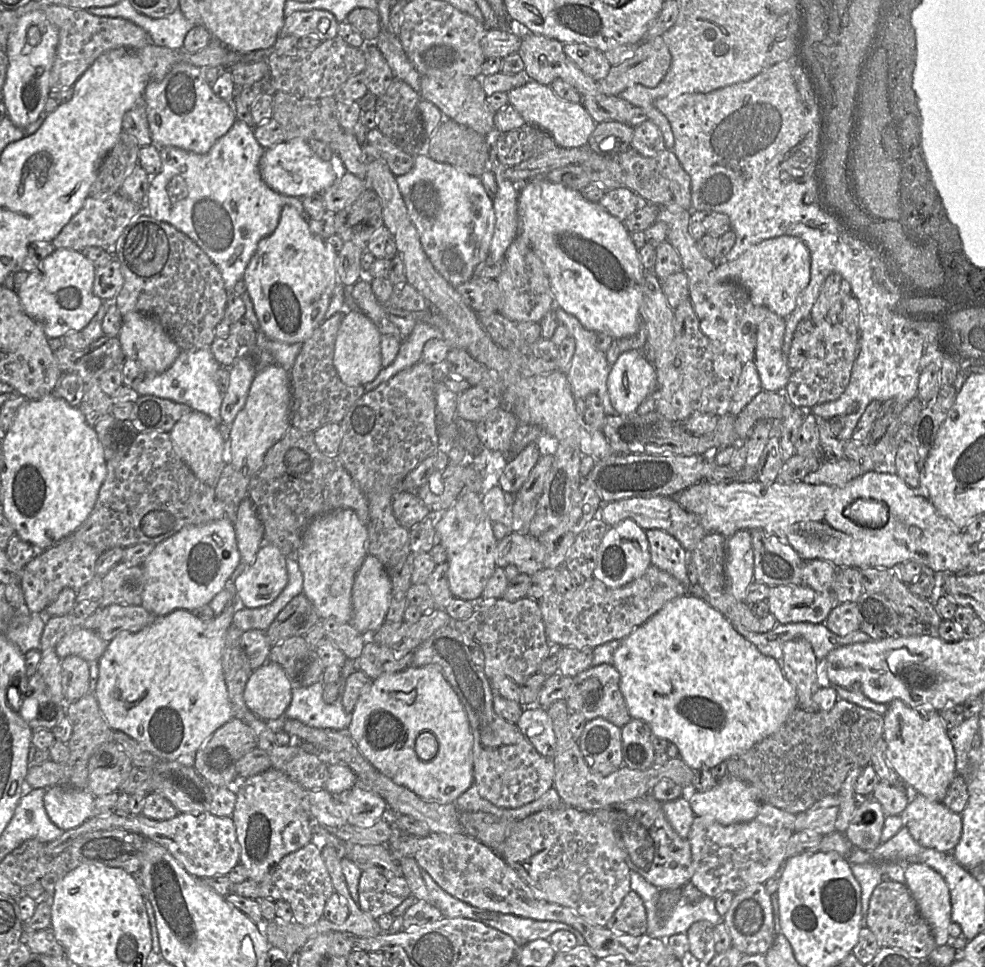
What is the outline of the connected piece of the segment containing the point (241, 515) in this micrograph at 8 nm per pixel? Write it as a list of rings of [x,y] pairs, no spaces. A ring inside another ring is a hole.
[[[249,497],[239,503],[234,527],[240,562],[227,580],[226,589],[231,598],[221,614],[210,622],[204,622],[187,610],[174,610],[165,616],[157,617],[139,632],[122,632],[117,635],[108,642],[98,661],[99,678],[94,695],[108,725],[136,740],[159,760],[172,762],[190,759],[218,728],[235,717],[224,680],[223,647],[234,614],[244,607],[237,596],[235,580],[254,563],[257,552],[265,542],[264,526]]]

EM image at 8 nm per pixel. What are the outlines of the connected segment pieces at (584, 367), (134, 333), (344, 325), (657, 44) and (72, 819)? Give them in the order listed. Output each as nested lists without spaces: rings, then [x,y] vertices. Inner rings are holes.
[[[555,307],[555,312],[559,324],[551,339],[553,343],[558,347],[569,334],[575,340],[575,352],[567,372],[573,395],[584,399],[587,395],[594,393],[600,398],[606,415],[619,415],[611,404],[607,388],[607,379],[612,365],[608,363],[605,353],[601,352],[597,347],[597,333],[585,328],[575,316],[561,307]]]
[[[136,311],[123,315],[118,338],[125,358],[140,363],[146,373],[166,371],[181,352],[155,317]]]
[[[346,310],[337,333],[333,357],[335,369],[343,383],[359,386],[375,379],[382,369],[381,336],[376,325],[364,313]]]
[[[662,36],[643,42],[635,53],[617,66],[612,66],[608,75],[600,81],[601,92],[609,96],[619,96],[626,88],[641,84],[655,88],[665,77],[671,65],[671,54]]]
[[[57,784],[46,790],[43,801],[50,820],[61,830],[68,831],[94,815],[94,800],[88,788]]]

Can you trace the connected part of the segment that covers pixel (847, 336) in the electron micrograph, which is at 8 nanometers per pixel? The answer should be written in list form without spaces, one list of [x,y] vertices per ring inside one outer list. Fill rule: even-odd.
[[[827,318],[815,323],[815,328],[809,342],[804,342],[800,353],[800,368],[789,366],[789,381],[783,390],[788,401],[795,407],[809,410],[817,404],[836,400],[846,389],[851,371],[858,354],[858,337],[850,333],[842,324],[831,323]]]

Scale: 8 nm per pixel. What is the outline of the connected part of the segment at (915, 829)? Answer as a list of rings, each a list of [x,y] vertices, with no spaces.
[[[913,793],[900,816],[913,839],[925,848],[951,853],[960,840],[961,815],[953,813],[941,802]]]

